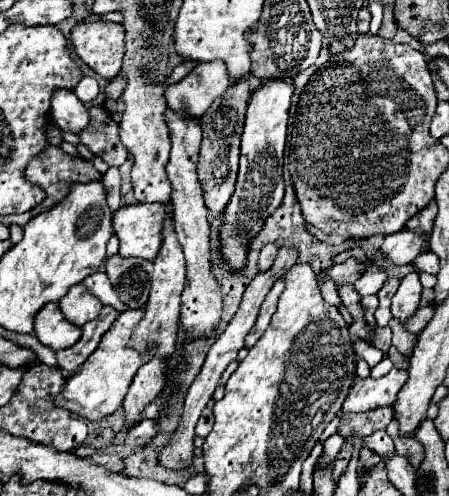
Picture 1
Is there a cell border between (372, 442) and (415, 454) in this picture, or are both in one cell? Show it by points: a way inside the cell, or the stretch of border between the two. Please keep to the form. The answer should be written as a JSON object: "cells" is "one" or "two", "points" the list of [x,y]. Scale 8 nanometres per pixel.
{"cells":"two","points":[[385,430],[393,438],[396,454]]}

